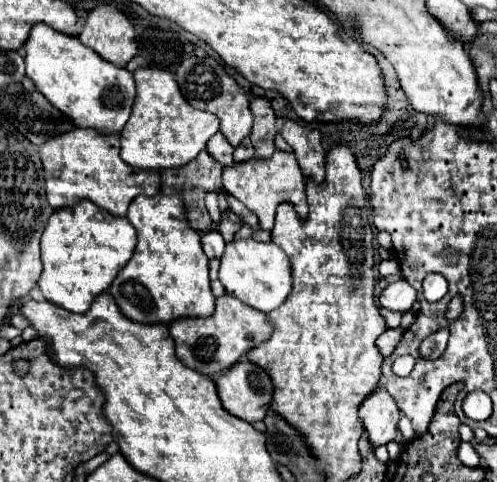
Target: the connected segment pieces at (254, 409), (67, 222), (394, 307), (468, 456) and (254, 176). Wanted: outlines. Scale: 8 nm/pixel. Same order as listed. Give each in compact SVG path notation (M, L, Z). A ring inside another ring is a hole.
M239 361L219 375L217 389L223 407L243 421L261 421L271 407L271 375L251 361Z
M83 199L73 207L55 209L41 237L43 271L39 289L43 297L69 311L87 311L91 301L109 289L119 269L131 259L137 245L135 227L125 217L115 217Z
M399 279L395 283L389 283L381 295L379 295L379 303L391 311L409 311L415 303L417 291L413 289L413 285L405 279Z
M461 443L459 447L459 459L465 463L465 465L481 465L481 459L477 455L477 451L473 449L471 443Z
M279 149L269 159L253 157L251 161L223 167L223 189L229 195L237 197L241 203L245 203L247 209L251 209L259 217L261 229L267 229L267 231L273 229L275 209L281 201L291 201L295 205L295 211L303 219L309 209L307 199L305 199L305 175L303 175L295 155L287 153L287 151L279 151Z

